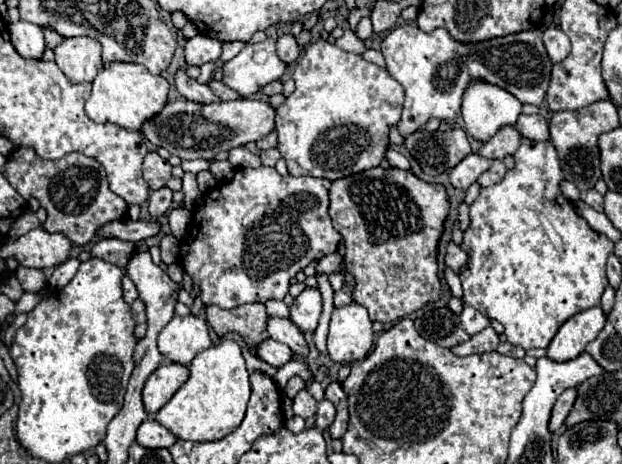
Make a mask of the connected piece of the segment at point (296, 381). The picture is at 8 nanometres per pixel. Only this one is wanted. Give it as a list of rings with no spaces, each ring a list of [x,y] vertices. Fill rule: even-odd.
[[[294,376],[294,378],[290,378],[290,380],[288,380],[288,384],[286,384],[286,388],[284,388],[284,394],[286,394],[288,398],[294,398],[294,396],[296,396],[296,392],[298,392],[298,390],[302,390],[302,388],[306,388],[304,380],[302,380],[300,376]]]

